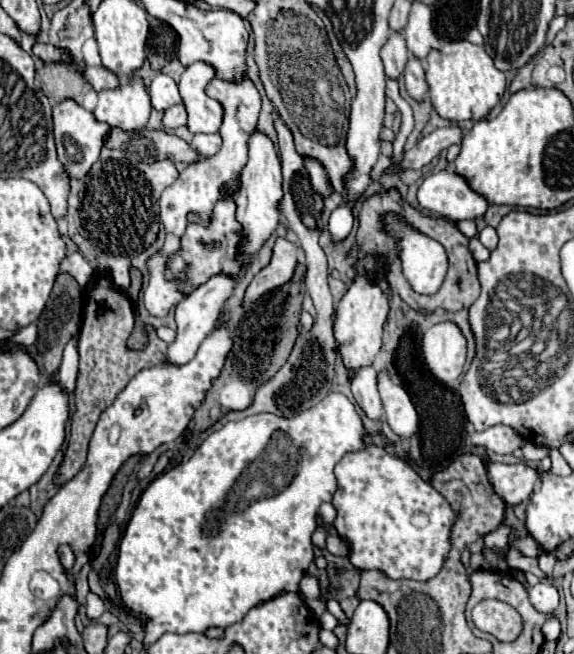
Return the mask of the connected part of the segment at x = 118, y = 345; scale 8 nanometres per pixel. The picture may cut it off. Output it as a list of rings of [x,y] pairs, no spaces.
[[[99,277],[93,283],[93,289],[85,303],[83,323],[79,331],[79,377],[75,387],[75,405],[77,411],[71,417],[71,439],[65,453],[65,461],[61,465],[61,475],[57,477],[59,483],[73,479],[87,459],[89,439],[93,429],[99,421],[99,415],[115,401],[115,397],[125,389],[125,385],[145,367],[153,367],[163,361],[167,353],[167,343],[161,341],[153,329],[149,329],[149,341],[143,351],[131,351],[127,347],[127,339],[133,331],[133,307],[129,299],[115,289],[109,277]]]

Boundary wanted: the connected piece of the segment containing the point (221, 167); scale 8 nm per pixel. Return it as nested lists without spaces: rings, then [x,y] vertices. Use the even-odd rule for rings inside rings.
[[[243,75],[243,79],[235,81],[235,83],[215,77],[207,87],[207,95],[217,99],[225,109],[223,125],[219,131],[219,135],[223,137],[223,147],[213,157],[191,163],[179,175],[179,179],[163,191],[161,201],[159,201],[161,203],[161,221],[163,221],[165,231],[173,233],[177,237],[181,237],[185,233],[189,213],[195,213],[201,219],[209,221],[211,211],[219,199],[229,197],[229,195],[237,195],[237,191],[241,187],[241,169],[247,163],[247,139],[255,129],[259,109],[261,109],[259,91],[247,75]],[[223,187],[227,187],[227,193],[223,193]]]

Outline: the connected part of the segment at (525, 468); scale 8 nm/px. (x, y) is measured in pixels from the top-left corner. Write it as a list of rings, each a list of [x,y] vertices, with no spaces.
[[[491,463],[487,467],[487,475],[489,475],[489,481],[491,481],[495,493],[509,507],[529,501],[533,487],[539,479],[539,473],[525,463],[517,463],[517,465]]]

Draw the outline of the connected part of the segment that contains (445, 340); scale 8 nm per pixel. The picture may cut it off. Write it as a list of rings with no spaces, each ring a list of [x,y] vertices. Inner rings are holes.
[[[453,321],[433,325],[423,335],[423,359],[429,371],[443,383],[457,379],[467,357],[467,339]]]

